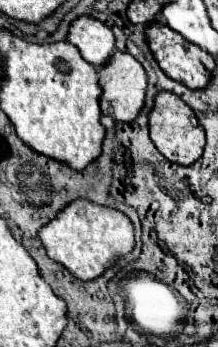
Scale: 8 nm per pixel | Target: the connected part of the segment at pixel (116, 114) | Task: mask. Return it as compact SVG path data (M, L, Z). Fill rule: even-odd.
M115 51L115 55L111 55L111 63L99 71L99 85L103 87L103 95L99 99L103 115L127 123L137 117L145 99L147 77L133 55Z

